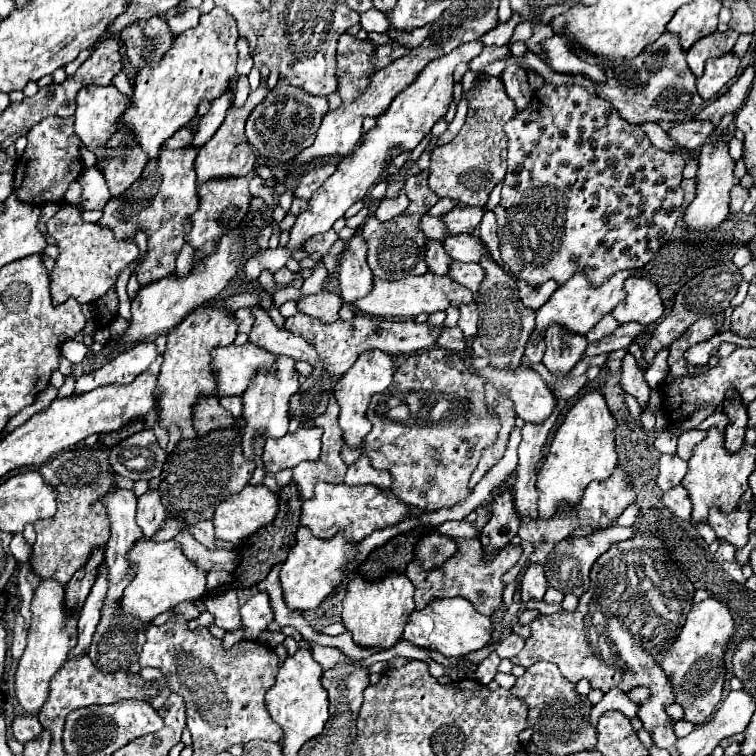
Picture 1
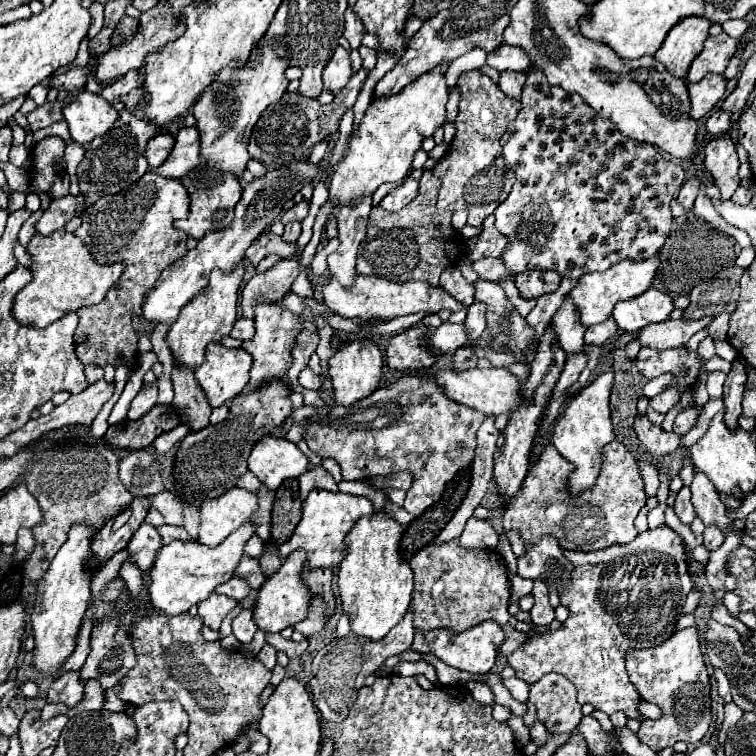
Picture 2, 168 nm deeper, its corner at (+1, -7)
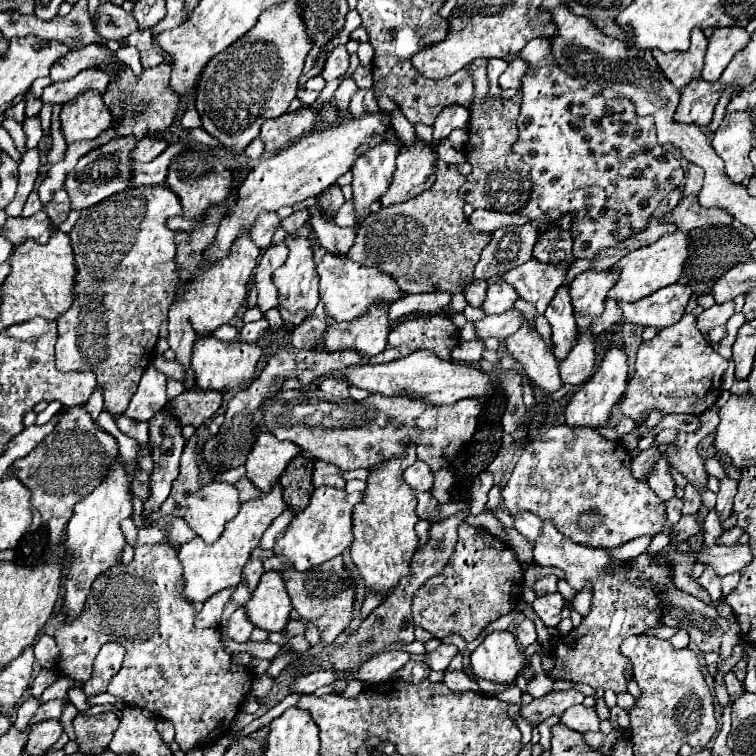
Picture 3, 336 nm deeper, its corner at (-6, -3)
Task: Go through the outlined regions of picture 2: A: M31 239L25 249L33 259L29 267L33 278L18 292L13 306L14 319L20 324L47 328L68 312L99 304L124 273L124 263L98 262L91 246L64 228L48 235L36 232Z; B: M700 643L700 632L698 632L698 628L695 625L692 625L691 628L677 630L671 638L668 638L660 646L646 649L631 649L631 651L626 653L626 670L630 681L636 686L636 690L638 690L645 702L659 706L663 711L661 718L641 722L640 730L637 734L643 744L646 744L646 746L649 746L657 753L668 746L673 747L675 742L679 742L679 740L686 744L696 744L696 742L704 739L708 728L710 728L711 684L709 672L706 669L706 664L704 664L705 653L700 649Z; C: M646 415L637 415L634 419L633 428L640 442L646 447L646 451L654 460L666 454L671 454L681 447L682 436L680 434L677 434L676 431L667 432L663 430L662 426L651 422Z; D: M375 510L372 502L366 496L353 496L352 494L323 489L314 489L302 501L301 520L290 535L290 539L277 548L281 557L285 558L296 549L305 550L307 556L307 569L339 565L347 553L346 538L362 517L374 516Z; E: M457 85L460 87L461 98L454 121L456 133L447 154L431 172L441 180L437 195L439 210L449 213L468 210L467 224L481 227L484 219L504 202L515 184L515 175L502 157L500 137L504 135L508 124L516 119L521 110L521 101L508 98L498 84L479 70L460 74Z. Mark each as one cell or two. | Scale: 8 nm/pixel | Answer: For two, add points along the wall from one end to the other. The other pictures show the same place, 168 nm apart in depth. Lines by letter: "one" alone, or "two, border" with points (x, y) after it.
A: one
B: one
C: one
D: one
E: one

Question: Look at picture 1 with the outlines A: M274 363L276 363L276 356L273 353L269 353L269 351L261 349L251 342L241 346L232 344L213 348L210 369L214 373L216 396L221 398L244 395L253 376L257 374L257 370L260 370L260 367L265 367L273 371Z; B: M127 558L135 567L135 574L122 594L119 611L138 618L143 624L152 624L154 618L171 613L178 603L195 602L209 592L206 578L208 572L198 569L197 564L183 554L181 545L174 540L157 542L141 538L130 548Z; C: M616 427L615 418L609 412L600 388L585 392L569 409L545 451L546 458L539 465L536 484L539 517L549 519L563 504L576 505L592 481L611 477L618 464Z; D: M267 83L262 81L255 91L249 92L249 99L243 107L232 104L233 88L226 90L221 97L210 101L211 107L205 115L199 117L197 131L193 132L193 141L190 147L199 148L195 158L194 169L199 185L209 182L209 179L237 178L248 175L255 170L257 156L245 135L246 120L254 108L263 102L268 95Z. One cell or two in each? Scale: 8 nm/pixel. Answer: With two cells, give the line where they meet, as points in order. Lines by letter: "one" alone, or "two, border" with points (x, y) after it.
A: one
B: one
C: one
D: two, border (231, 103), (214, 133), (199, 148)

